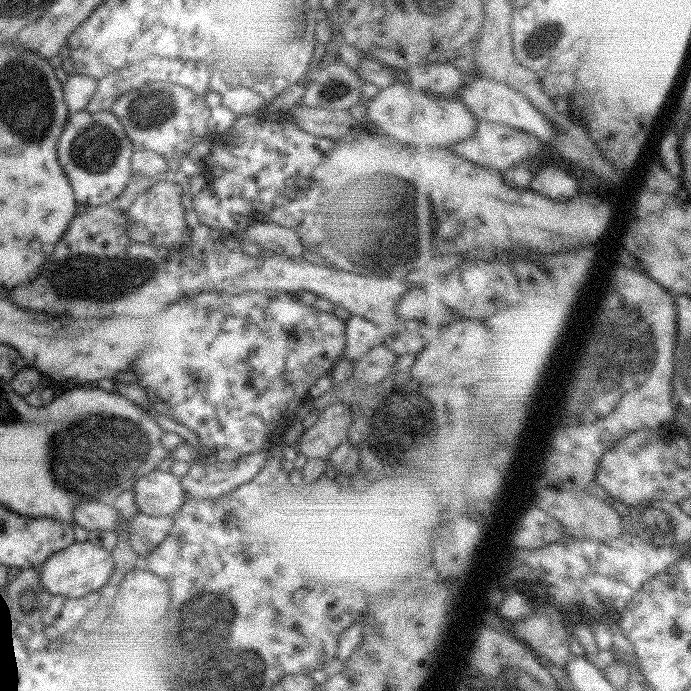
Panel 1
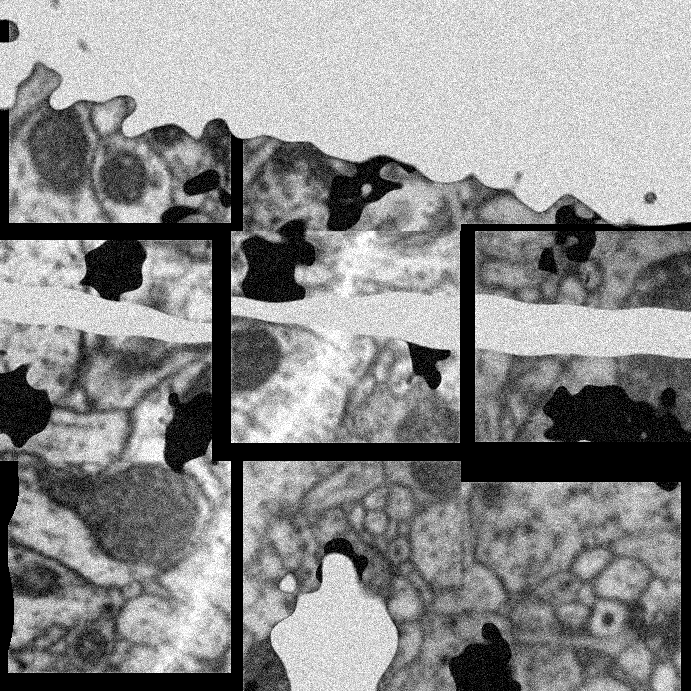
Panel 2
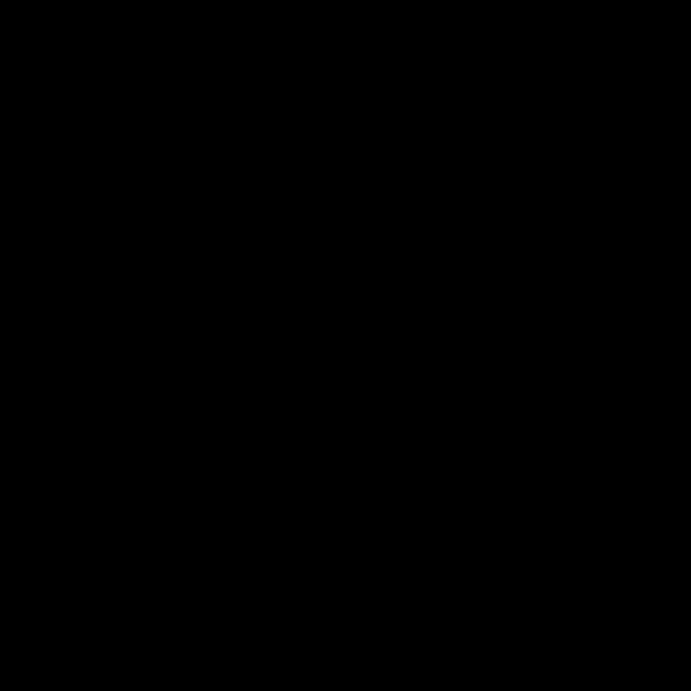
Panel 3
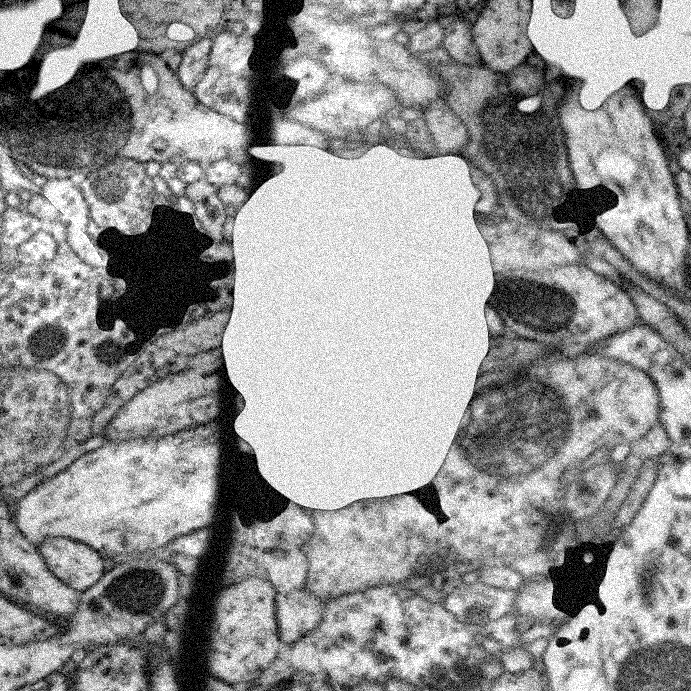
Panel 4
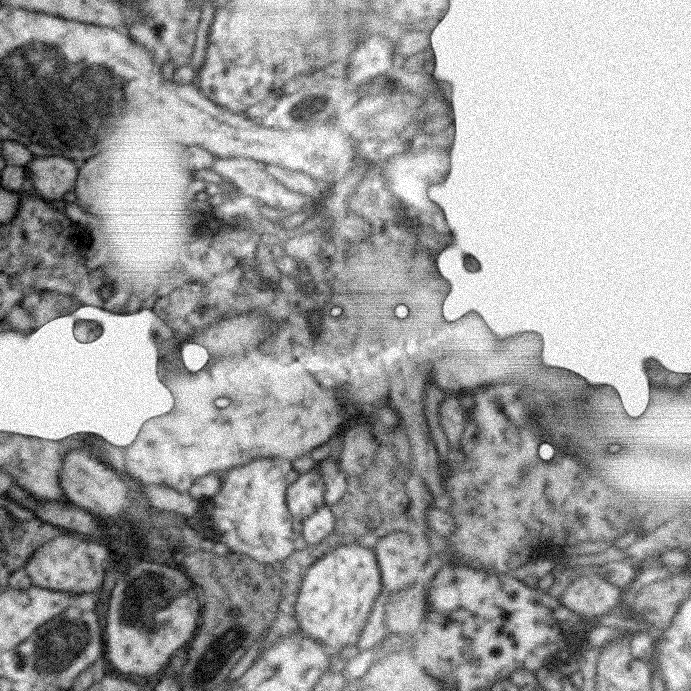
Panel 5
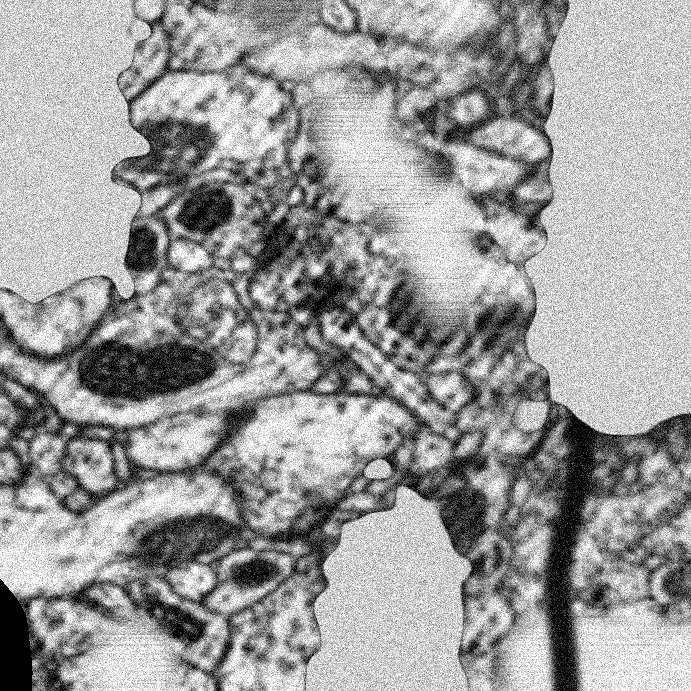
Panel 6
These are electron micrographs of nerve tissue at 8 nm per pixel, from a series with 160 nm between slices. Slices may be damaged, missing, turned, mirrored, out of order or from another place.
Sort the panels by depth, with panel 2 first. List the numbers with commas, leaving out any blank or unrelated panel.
2, 1, 6, 4, 5

